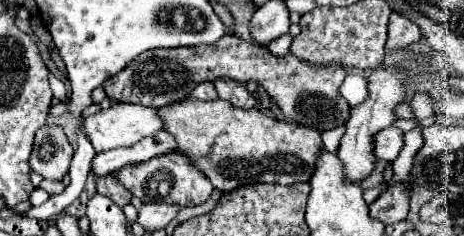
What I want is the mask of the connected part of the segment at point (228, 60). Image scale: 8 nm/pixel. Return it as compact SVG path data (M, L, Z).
M227 33L213 45L145 51L143 55L133 59L119 75L107 79L103 87L109 99L123 103L141 103L147 107L163 107L185 101L201 81L215 81L223 77L235 79L239 83L255 81L269 93L269 97L279 105L287 119L305 127L327 131L345 125L349 119L349 103L339 95L339 87L345 75L345 69L339 65L305 67L305 63L295 59L295 55L279 59L271 55L267 47L243 41L237 35Z

